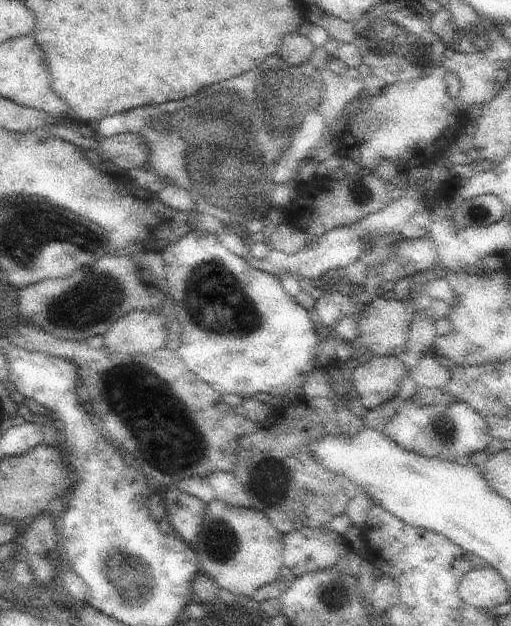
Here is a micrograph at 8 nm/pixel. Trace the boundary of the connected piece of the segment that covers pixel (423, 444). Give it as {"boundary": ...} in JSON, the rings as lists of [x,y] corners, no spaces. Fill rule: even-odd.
{"boundary":[[[409,399],[399,405],[397,413],[385,425],[384,433],[407,451],[449,462],[468,460],[475,453],[484,451],[493,441],[486,419],[469,405],[459,401],[415,405],[412,399]]]}

